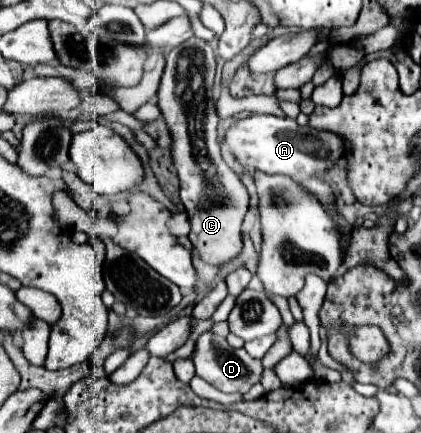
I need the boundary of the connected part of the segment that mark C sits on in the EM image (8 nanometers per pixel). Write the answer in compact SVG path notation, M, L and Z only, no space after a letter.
M195 39L195 49L173 49L167 55L167 65L165 65L161 85L157 91L157 105L171 133L171 157L173 157L173 165L181 181L181 201L187 209L189 223L191 223L189 239L205 263L225 265L231 259L235 259L243 249L241 223L249 207L249 191L239 181L239 177L235 179L233 171L227 167L221 155L221 147L217 141L219 117L215 111L215 101L213 101L213 91L211 91L213 79L215 79L215 51L209 43Z

